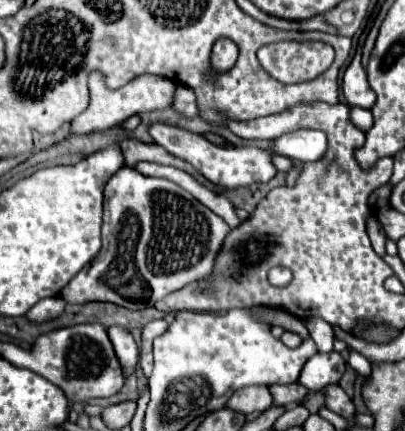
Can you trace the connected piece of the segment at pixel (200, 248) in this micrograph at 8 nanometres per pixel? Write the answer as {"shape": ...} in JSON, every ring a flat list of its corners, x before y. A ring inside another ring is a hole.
{"shape":[[123,165,105,185,102,248,59,295,65,303,111,301,127,309,143,309,193,279,209,275,217,247,231,227,213,211,209,211,209,219,197,219,197,203,177,183,147,177,135,167]]}

